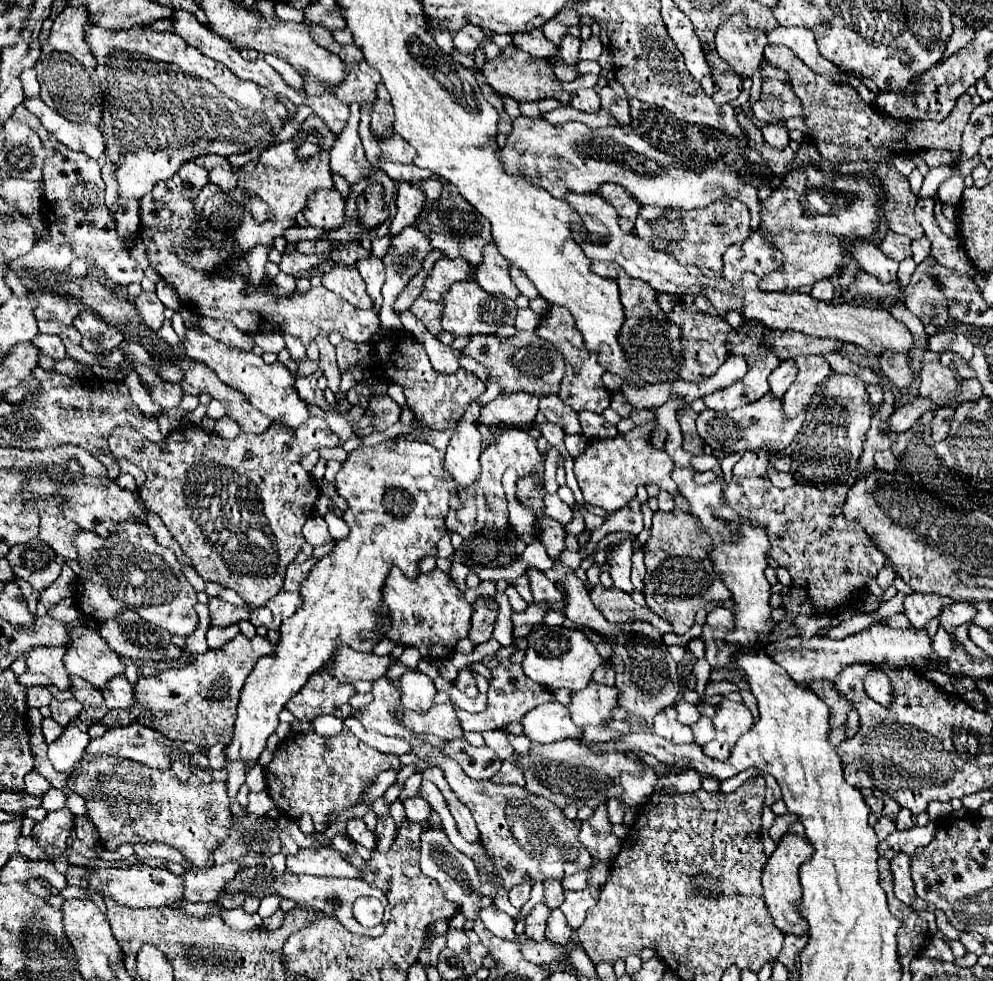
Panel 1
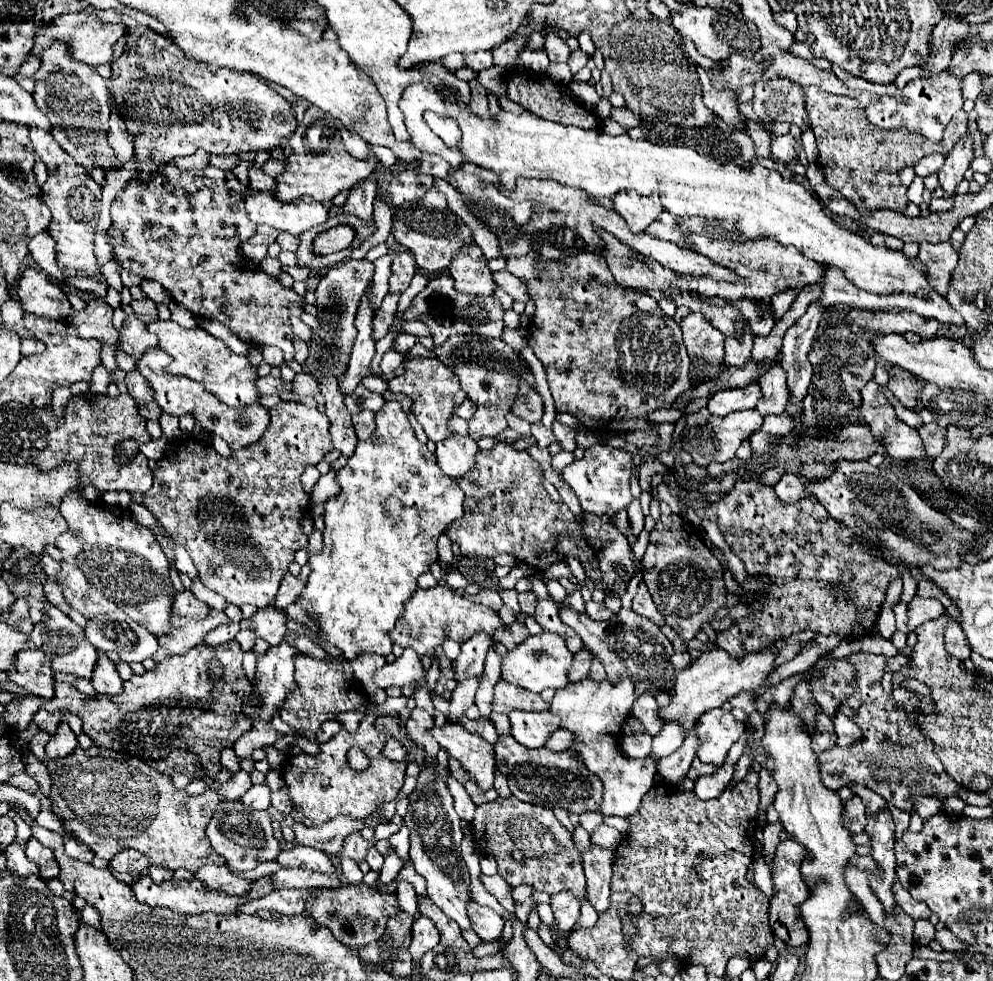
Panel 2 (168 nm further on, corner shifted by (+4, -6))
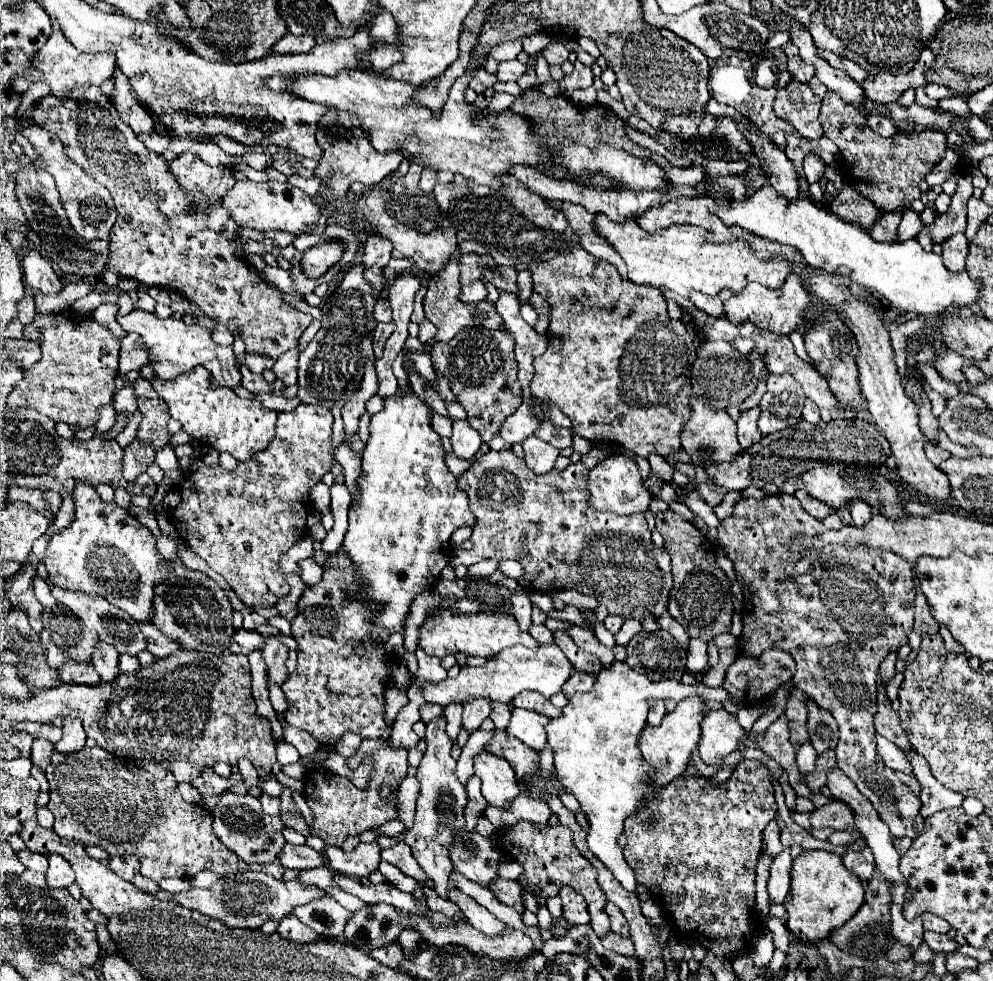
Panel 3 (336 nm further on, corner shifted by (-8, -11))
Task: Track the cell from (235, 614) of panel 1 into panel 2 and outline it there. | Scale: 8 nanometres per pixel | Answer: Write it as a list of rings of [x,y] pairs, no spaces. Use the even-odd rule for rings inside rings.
[[[209,609],[207,617],[203,617],[203,619],[189,619],[183,615],[173,615],[171,617],[173,633],[159,637],[159,645],[165,647],[169,651],[169,655],[187,653],[187,651],[195,649],[197,645],[201,645],[205,635],[211,629],[215,629],[223,623],[229,623],[229,621],[231,619],[223,611],[217,611],[217,609]]]

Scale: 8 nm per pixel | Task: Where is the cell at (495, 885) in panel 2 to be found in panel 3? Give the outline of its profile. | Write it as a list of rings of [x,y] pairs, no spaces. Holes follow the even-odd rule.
[[[463,828],[463,840],[451,844],[451,864],[455,864],[455,872],[483,886],[497,876],[499,858],[501,850],[495,848],[489,838],[481,836],[477,828]]]

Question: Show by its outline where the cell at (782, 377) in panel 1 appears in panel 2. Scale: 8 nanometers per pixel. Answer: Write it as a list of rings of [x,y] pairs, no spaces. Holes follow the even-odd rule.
[[[775,363],[771,367],[771,371],[767,371],[767,375],[763,375],[759,379],[759,385],[761,385],[761,391],[763,391],[763,397],[761,401],[757,403],[757,411],[765,417],[769,413],[783,413],[785,411],[785,405],[787,405],[787,399],[789,399],[789,389],[787,389],[787,371]]]

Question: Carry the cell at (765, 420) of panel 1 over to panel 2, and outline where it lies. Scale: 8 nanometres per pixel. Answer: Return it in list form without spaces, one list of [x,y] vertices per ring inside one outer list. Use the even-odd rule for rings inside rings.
[[[705,407],[699,409],[693,415],[687,415],[685,419],[685,429],[683,429],[683,449],[687,453],[691,453],[693,461],[697,465],[707,465],[711,461],[715,463],[725,463],[727,459],[733,459],[737,449],[749,439],[749,435],[753,435],[755,431],[759,431],[759,427],[763,425],[763,415],[759,415],[759,411],[749,409],[749,411],[735,411],[731,415],[719,417],[719,415],[711,415]]]

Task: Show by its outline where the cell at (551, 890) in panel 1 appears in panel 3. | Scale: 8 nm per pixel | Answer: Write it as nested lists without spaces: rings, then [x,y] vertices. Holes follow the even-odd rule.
[[[495,878],[495,884],[489,884],[489,890],[495,894],[495,898],[511,908],[515,908],[517,912],[525,912],[523,902],[521,902],[521,886],[517,880],[503,880],[503,878]]]

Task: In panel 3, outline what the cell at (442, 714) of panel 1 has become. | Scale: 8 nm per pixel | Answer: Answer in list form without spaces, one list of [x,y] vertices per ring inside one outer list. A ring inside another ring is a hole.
[[[481,752],[475,756],[475,774],[483,782],[483,796],[489,806],[507,810],[521,792],[513,768],[507,764],[507,760],[495,754]]]

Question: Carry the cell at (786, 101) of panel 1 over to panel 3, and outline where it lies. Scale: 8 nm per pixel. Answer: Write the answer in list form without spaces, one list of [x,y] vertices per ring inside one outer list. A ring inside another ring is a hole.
[[[789,82],[785,88],[779,88],[773,110],[777,118],[789,122],[801,136],[809,140],[819,140],[823,136],[823,128],[819,122],[821,98],[813,94],[807,84]]]

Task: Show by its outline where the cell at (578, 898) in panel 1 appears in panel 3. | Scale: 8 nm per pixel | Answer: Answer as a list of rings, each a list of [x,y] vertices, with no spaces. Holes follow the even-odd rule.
[[[569,886],[561,888],[561,900],[563,900],[563,916],[567,918],[567,922],[571,926],[589,924],[587,904],[585,904],[585,898],[579,892],[575,892]]]

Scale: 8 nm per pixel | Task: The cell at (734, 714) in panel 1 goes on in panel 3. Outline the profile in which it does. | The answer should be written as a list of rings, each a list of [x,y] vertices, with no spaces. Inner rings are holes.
[[[723,708],[707,712],[701,724],[701,740],[699,740],[699,756],[707,766],[717,766],[723,762],[727,754],[737,750],[737,740],[745,734],[739,726],[737,718],[727,714]]]

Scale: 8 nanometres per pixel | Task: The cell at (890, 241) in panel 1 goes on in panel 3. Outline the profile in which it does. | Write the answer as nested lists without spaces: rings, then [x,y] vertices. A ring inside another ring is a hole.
[[[899,208],[899,212],[883,212],[881,210],[881,218],[867,230],[871,238],[879,240],[879,242],[891,242],[895,238],[897,226],[901,222],[901,214],[905,212],[905,208]]]

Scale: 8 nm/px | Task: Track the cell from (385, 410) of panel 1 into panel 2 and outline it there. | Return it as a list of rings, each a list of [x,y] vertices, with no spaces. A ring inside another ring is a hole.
[[[363,411],[359,415],[353,415],[353,427],[357,431],[359,441],[369,441],[373,431],[375,431],[375,413]]]

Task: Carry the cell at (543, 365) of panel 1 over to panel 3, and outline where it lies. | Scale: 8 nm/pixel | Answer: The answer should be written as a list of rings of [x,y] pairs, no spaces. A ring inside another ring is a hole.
[[[465,328],[449,342],[437,342],[429,354],[435,372],[449,380],[455,400],[467,410],[469,424],[481,434],[483,442],[489,442],[499,432],[503,420],[521,404],[513,338],[499,330]]]

